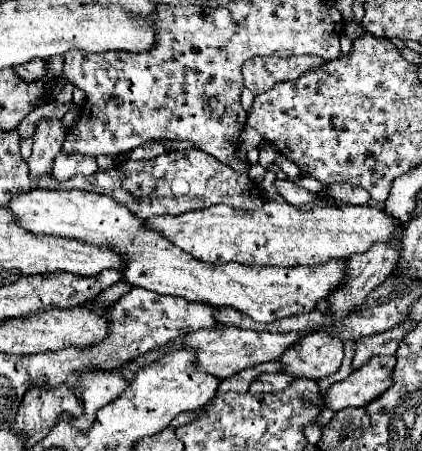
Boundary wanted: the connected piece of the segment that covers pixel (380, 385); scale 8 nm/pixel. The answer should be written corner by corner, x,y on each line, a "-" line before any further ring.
396,355
372,357
362,369
352,371
348,379
334,383
328,391
322,391
326,407
340,411
346,407
362,407
380,397
388,387
392,387
392,369
396,365

